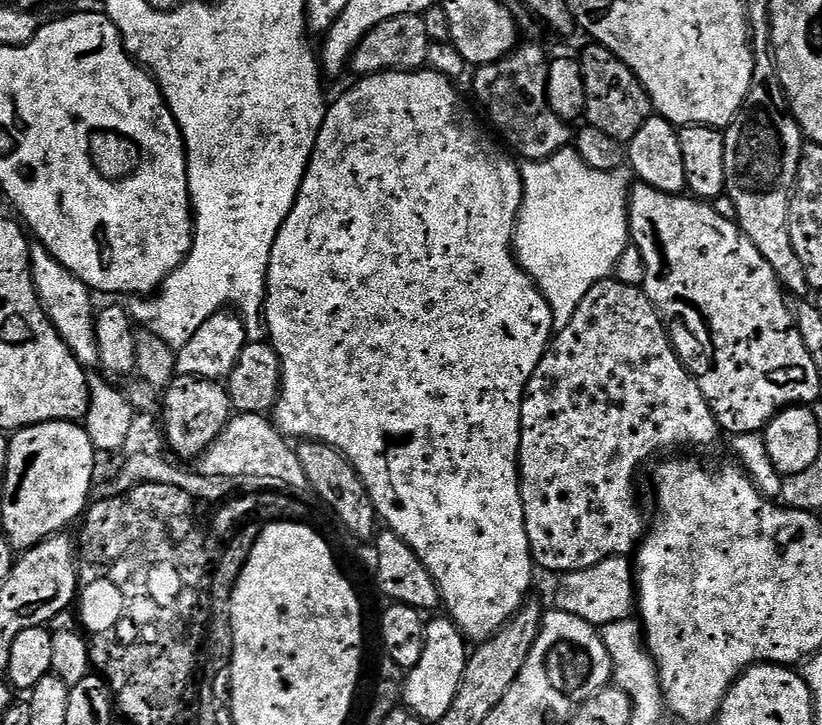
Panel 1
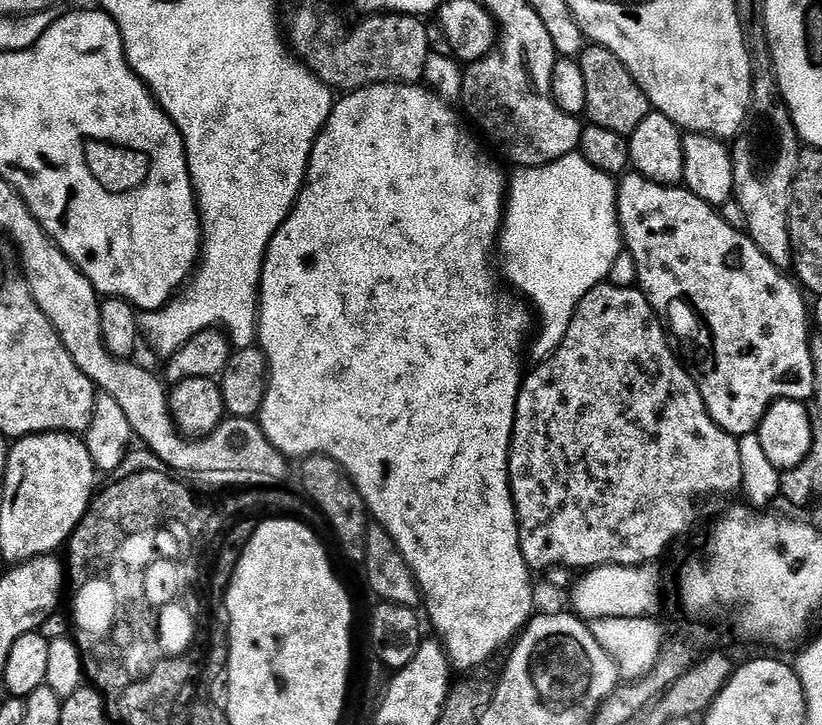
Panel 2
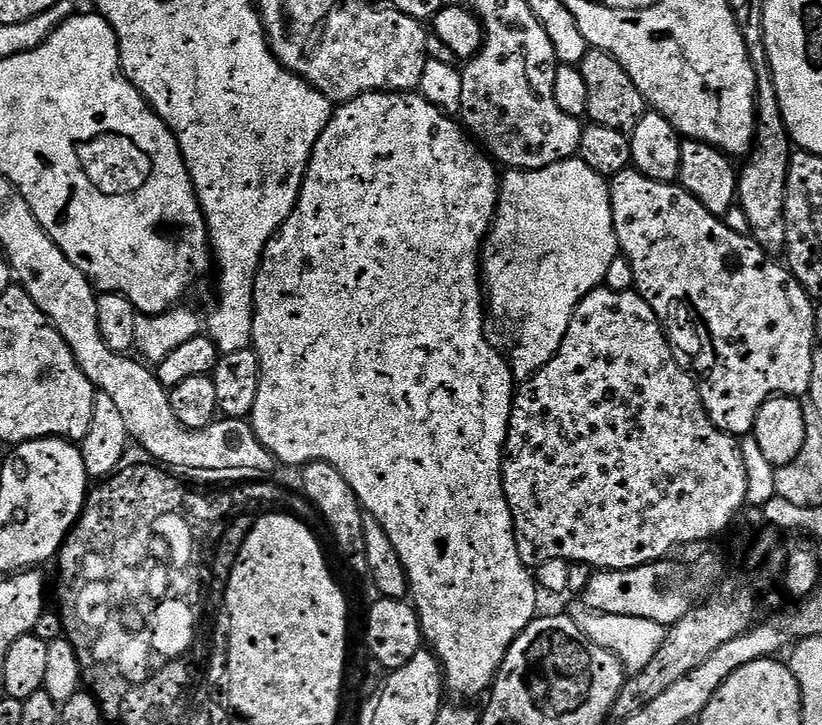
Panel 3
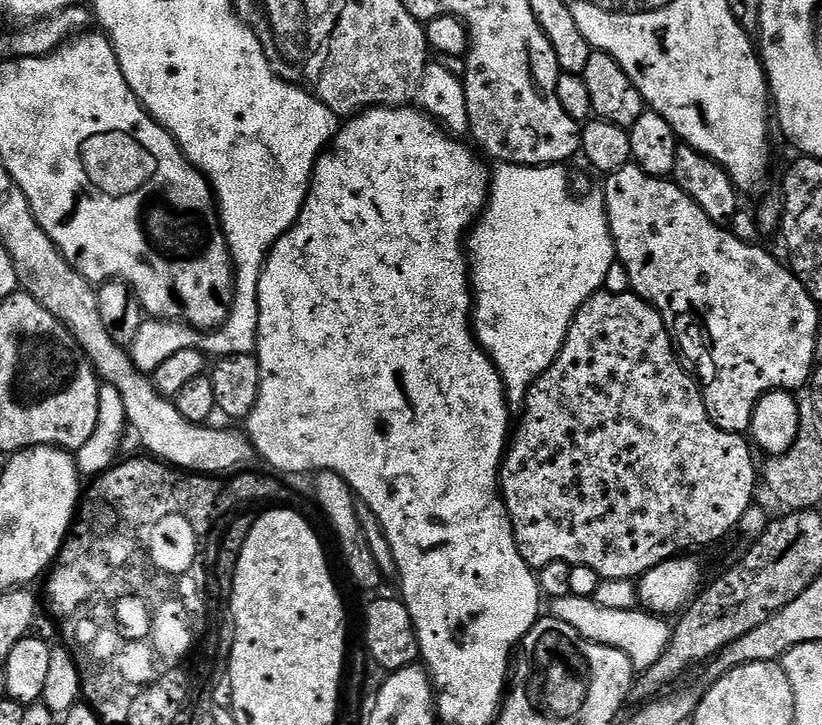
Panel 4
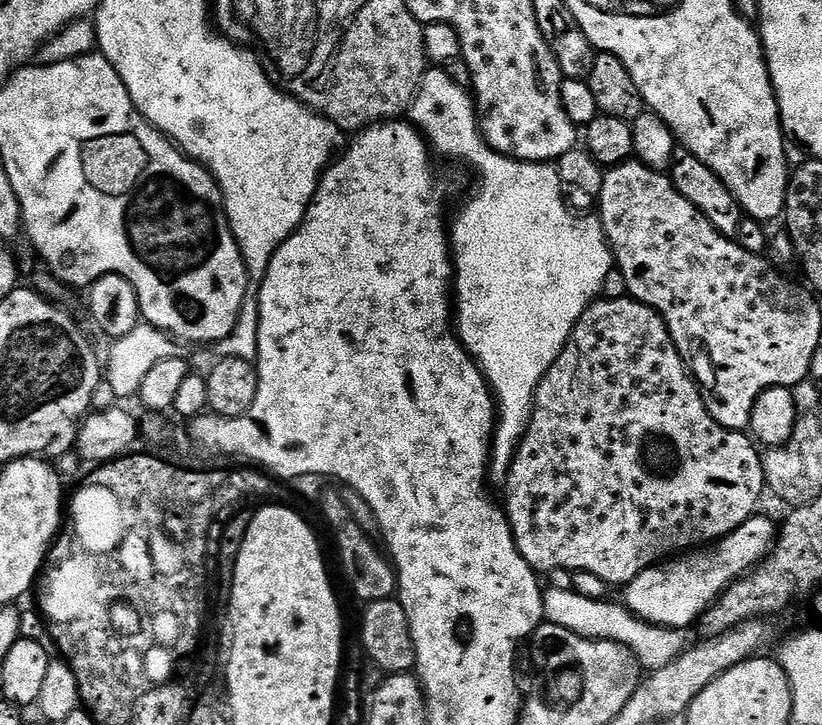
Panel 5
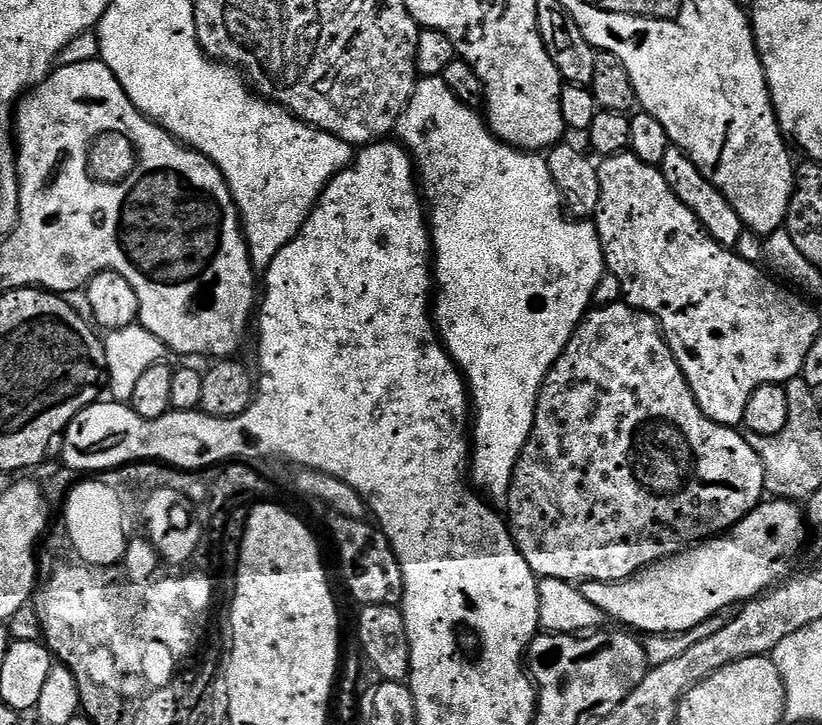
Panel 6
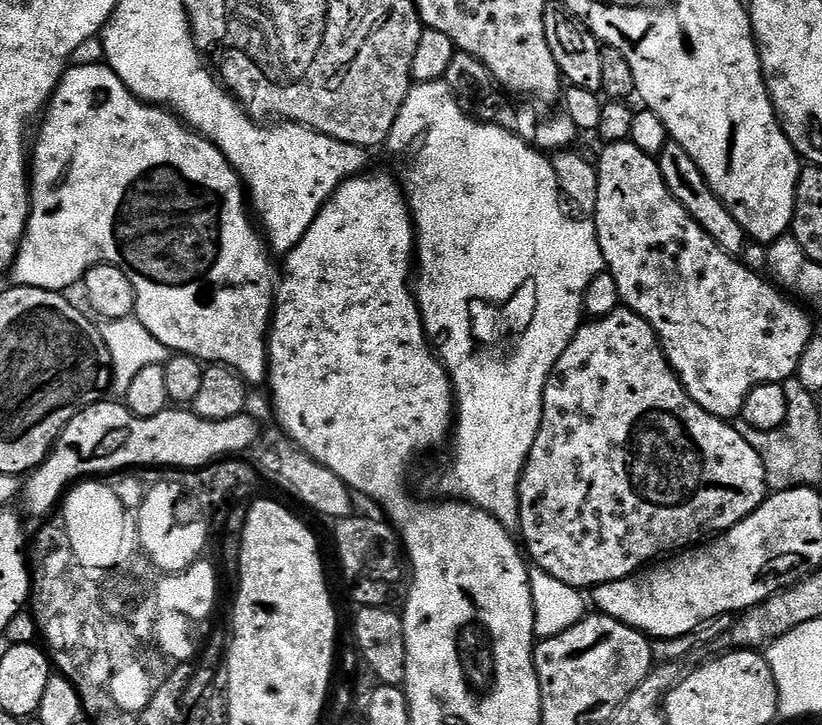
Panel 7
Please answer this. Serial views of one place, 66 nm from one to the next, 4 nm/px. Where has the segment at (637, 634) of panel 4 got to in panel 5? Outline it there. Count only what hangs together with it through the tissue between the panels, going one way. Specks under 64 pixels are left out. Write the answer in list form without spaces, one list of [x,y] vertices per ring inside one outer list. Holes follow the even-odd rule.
[[[571,587],[552,588],[543,593],[544,620],[554,626],[562,626],[562,630],[570,630],[582,638],[591,640],[609,640],[626,646],[640,661],[641,669],[651,674],[662,670],[662,666],[670,666],[674,658],[678,658],[684,649],[693,643],[694,637],[686,628],[663,628],[651,624],[638,617],[624,607],[623,603],[611,604],[608,598],[595,600],[578,594]]]

